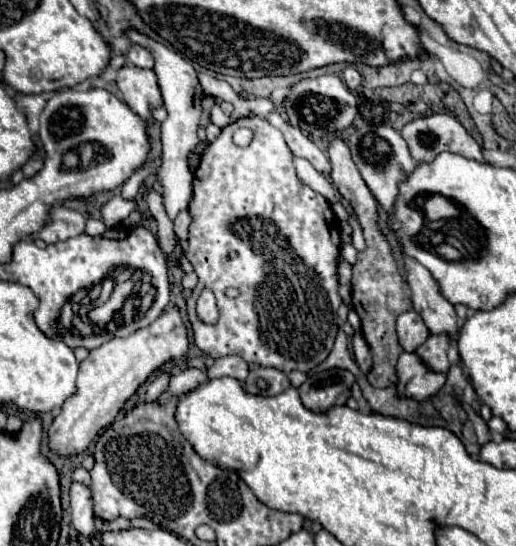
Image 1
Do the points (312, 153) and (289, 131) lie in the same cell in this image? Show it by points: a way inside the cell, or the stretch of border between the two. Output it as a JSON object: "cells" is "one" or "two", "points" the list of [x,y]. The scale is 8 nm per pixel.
{"cells":"one","points":[[291,131]]}

